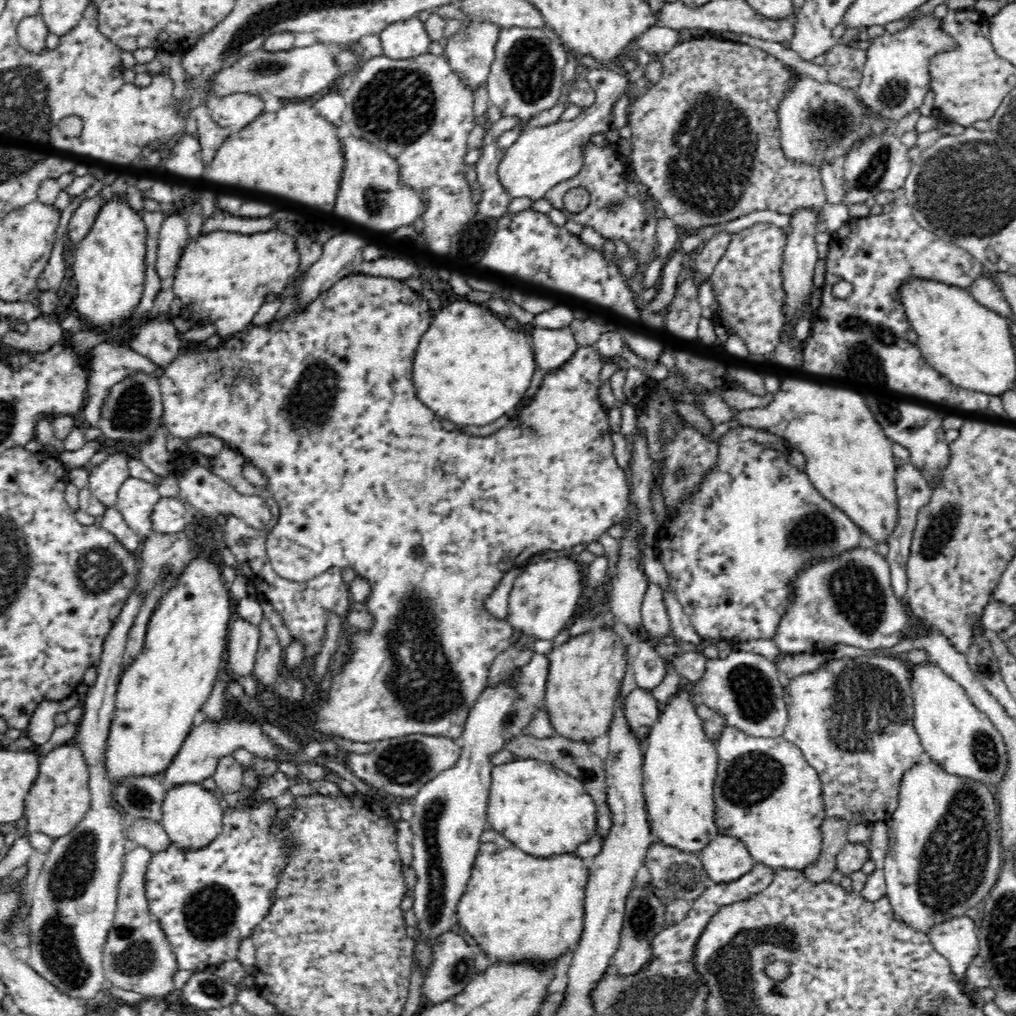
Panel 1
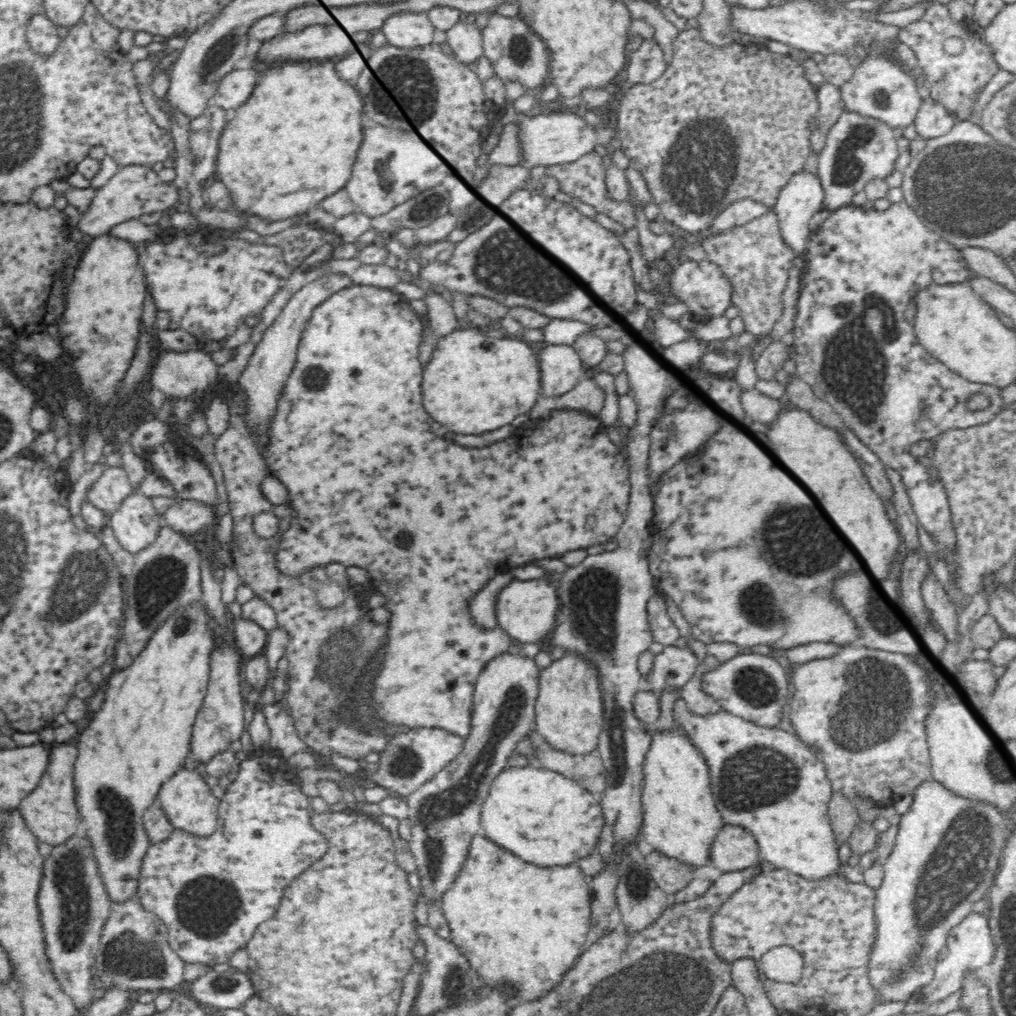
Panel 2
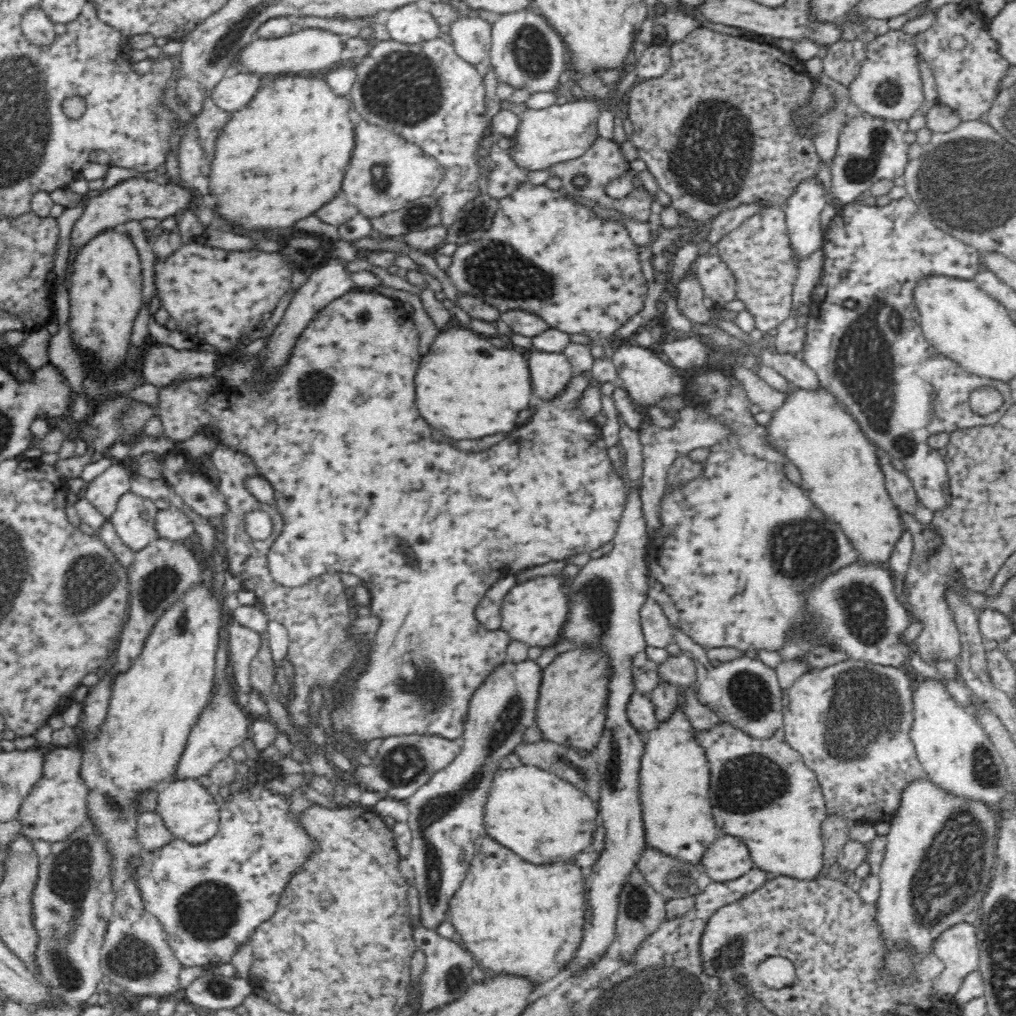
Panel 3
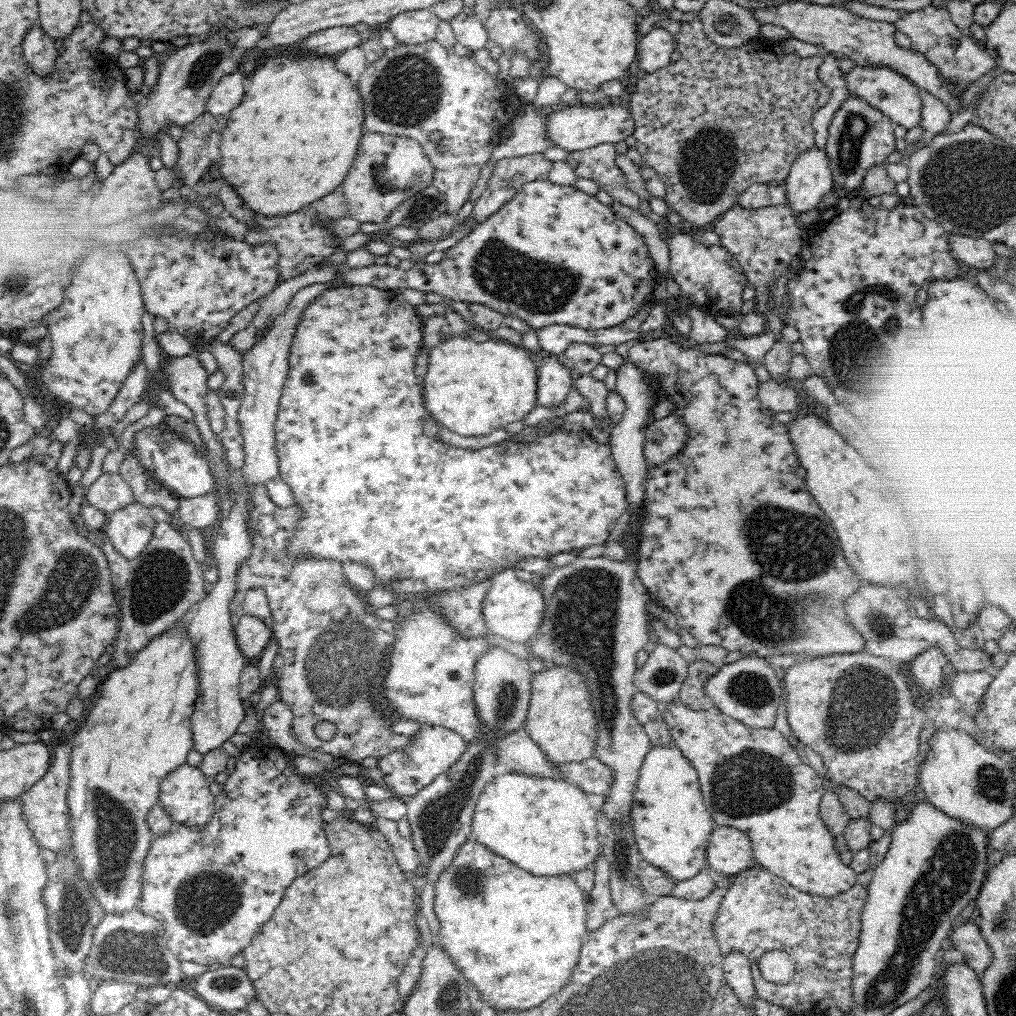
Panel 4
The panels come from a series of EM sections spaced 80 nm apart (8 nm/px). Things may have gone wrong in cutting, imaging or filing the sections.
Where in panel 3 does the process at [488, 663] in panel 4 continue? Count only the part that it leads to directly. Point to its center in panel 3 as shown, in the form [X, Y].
[446, 816]

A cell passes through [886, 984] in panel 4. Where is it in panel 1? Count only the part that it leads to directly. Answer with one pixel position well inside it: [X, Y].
[944, 854]

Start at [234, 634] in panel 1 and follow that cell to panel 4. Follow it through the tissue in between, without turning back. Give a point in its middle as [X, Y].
[254, 633]

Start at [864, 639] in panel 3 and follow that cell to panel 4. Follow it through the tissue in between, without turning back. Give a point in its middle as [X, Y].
[893, 629]

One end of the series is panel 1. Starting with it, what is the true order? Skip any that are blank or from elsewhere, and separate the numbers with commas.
1, 3, 2, 4

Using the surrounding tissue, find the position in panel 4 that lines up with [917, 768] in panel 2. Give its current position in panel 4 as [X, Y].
[907, 777]

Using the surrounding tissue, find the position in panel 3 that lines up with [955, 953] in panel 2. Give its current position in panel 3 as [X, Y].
[947, 960]

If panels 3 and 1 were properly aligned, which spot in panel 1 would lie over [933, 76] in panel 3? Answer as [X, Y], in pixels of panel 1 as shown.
[932, 80]

